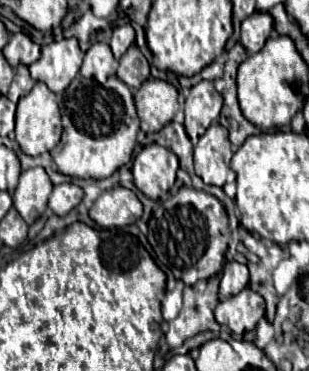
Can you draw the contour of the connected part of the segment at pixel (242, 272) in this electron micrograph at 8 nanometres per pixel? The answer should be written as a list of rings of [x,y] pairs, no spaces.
[[[226,262],[220,276],[220,298],[232,298],[248,286],[248,268],[240,262]]]

